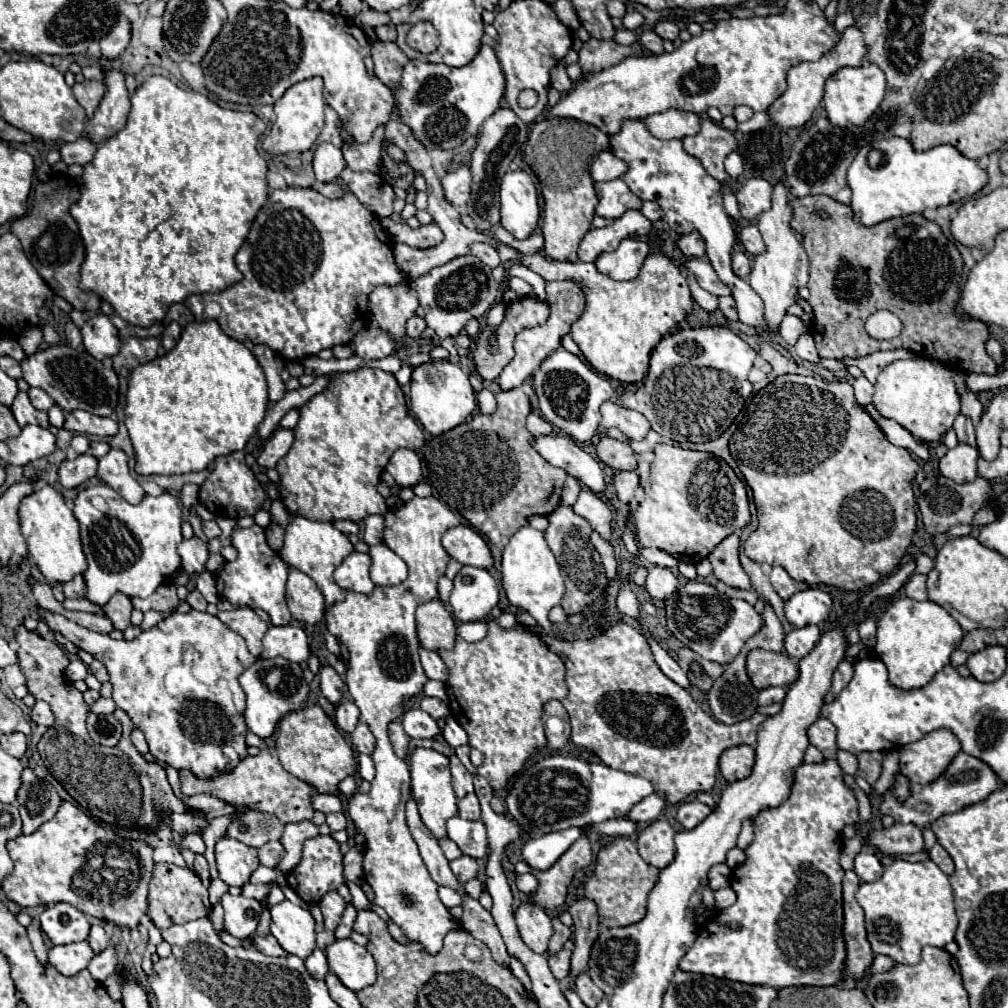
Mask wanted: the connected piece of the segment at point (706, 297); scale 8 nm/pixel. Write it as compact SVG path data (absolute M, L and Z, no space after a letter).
M693 273L687 275L687 281L689 281L689 287L691 287L691 295L693 295L693 299L695 299L695 301L705 309L705 311L709 311L709 313L715 311L715 309L717 309L717 303L719 303L717 297L711 295L711 293L707 293L705 289L701 289Z

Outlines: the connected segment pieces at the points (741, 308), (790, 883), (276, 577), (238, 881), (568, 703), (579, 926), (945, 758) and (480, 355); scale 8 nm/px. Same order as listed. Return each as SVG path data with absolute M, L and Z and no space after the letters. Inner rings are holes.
M641 119L623 121L619 133L611 135L611 151L613 155L621 157L629 163L629 171L623 175L623 181L629 185L629 189L641 199L641 201L655 201L665 213L665 221L673 231L679 235L691 233L693 229L701 233L707 245L707 257L719 275L719 279L733 289L733 299L737 303L739 321L747 327L753 327L757 331L767 331L767 325L763 321L763 301L761 297L751 289L751 285L743 279L739 279L731 269L731 251L735 245L735 231L731 225L729 215L723 207L723 195L721 195L721 183L715 181L701 165L701 161L695 161L695 157L687 155L683 149L681 139L661 141L653 137L647 129L647 125Z
M825 759L823 763L811 763L811 765L805 765L805 763L801 763L799 767L797 767L797 771L795 771L795 781L793 781L793 787L791 787L791 795L789 795L789 799L783 803L783 805L779 805L779 807L775 807L775 809L765 809L765 811L761 811L757 817L755 817L755 839L753 839L753 843L747 847L747 859L745 859L745 863L741 865L741 869L735 869L735 881L733 881L733 885L735 885L735 893L737 893L737 901L735 901L735 905L731 905L731 907L727 907L727 909L723 909L723 911L719 911L719 915L717 915L717 921L719 923L711 923L711 925L715 925L715 929L725 929L725 923L739 923L741 927L743 927L743 931L705 931L705 925L703 925L703 929L699 931L699 935L697 935L697 941L695 941L695 945L685 953L685 957L681 959L681 963L679 963L679 969L681 971L691 971L691 973L703 973L703 975L713 975L713 977L725 977L725 979L731 979L731 981L739 981L739 983L751 983L751 985L771 985L771 987L775 987L775 989L783 989L783 987L789 987L789 985L841 985L841 971L843 971L843 959L845 959L845 943L843 943L843 939L841 939L841 933L843 933L843 901L841 901L841 879L843 879L843 869L841 869L841 865L839 865L839 855L841 855L841 831L843 831L843 827L845 825L851 825L851 823L857 823L857 819L859 819L859 813L857 813L857 799L855 799L855 795L853 795L853 791L849 789L849 787L845 787L845 783L843 783L843 779L841 779L841 775L843 775L843 771L841 771L841 767L839 767L839 763L837 761L831 761L831 759Z
M259 525L253 527L235 527L231 535L231 545L237 549L237 559L225 563L225 567L215 575L215 587L221 599L227 599L235 607L253 607L263 609L273 625L287 625L291 613L285 603L285 581L287 565L285 561L267 545L265 529Z
M227 835L215 843L215 859L219 877L233 887L243 887L249 881L251 873L259 867L257 849Z
M617 623L617 625L613 625L611 629L607 629L603 635L593 635L593 637L589 637L589 639L579 639L579 641L573 641L573 643L567 643L567 641L561 641L561 639L551 639L551 637L547 637L547 635L543 635L543 641L549 645L549 649L551 649L553 653L565 653L565 655L567 655L567 663L565 663L565 683L567 683L569 693L567 693L567 697L565 697L561 703L563 703L563 707L567 709L569 719L571 719L571 727L573 727L571 741L573 741L575 745L587 749L587 751L593 751L607 767L621 769L621 771L625 771L625 769L635 769L637 775L649 779L649 781L653 783L653 791L659 793L659 795L663 795L663 799L665 799L665 809L669 809L669 807L673 807L673 805L685 801L691 793L711 791L713 785L715 785L715 779L717 779L717 769L719 769L717 761L719 761L719 755L721 755L725 749L735 747L735 745L741 745L741 743L747 743L747 745L755 747L757 727L767 719L765 715L755 713L753 717L749 717L749 719L745 719L745 721L741 721L741 723L723 725L723 723L715 721L713 717L709 717L709 715L693 701L693 697L689 695L687 689L675 685L669 677L665 677L665 675L661 673L661 669L657 667L657 663L655 663L655 659L653 659L653 653L651 653L651 649L649 649L647 641L645 641L645 637L643 637L635 627L631 627L631 625L627 625L627 623Z
M577 899L569 905L567 911L575 921L575 951L571 955L571 969L569 969L569 977L571 977L569 985L573 987L575 977L587 971L593 939L599 935L599 915L591 899Z
M935 729L899 749L901 773L911 783L929 785L949 767L959 751L961 743L949 729Z
M521 297L513 303L509 303L505 309L505 319L497 329L491 329L489 325L485 325L481 329L481 333L475 339L475 351L473 351L473 361L475 361L475 369L481 375L481 379L485 381L497 380L501 369L513 359L513 337L525 329L525 327L534 327L543 324L549 317L549 305L545 301L535 301L535 297ZM491 333L495 335L495 343L497 343L497 351L491 353L489 345L491 345ZM489 357L489 359L487 359Z

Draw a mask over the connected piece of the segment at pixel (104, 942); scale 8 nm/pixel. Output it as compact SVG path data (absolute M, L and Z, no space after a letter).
M93 923L93 925L91 925L91 933L89 933L89 937L87 937L87 943L91 945L91 949L93 949L95 953L101 953L101 951L109 945L109 937L107 937L105 929L103 929L99 923Z

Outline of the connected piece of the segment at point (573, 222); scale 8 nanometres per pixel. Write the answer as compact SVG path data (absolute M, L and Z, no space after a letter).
M557 117L541 119L533 125L525 147L525 161L541 181L541 195L545 201L541 231L545 237L545 253L549 259L577 261L577 247L585 237L585 233L591 229L591 219L595 217L595 207L597 207L597 195L593 189L589 167L593 163L593 157L597 157L597 153L605 149L609 149L609 135L599 131L595 125L587 125L575 119L557 119Z

